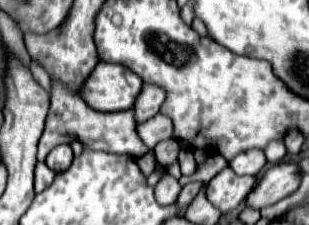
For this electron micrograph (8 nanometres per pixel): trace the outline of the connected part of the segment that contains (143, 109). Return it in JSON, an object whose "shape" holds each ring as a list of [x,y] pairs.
{"shape":[[[148,83],[142,87],[136,103],[134,103],[134,111],[136,111],[136,121],[144,123],[148,119],[152,119],[154,115],[160,113],[160,107],[164,103],[164,89]]]}

